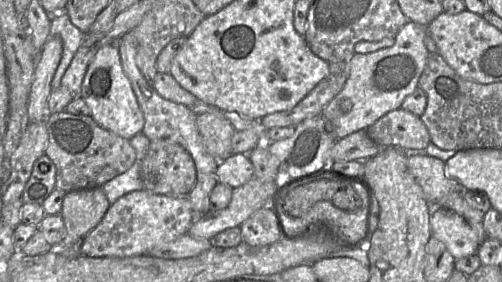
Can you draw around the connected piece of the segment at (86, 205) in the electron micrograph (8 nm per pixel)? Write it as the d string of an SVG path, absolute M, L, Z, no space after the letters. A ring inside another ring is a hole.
M101 187L74 190L65 193L60 216L63 219L66 233L63 242L58 249L62 247L77 247L81 240L101 222L109 207L110 204Z

